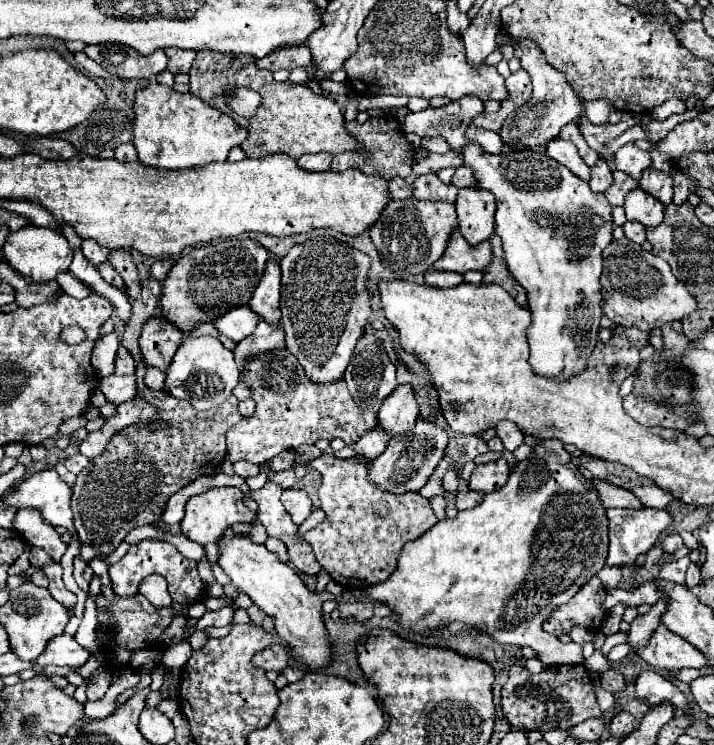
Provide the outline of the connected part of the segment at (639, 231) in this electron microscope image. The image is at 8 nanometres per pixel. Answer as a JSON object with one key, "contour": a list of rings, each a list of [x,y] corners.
{"contour":[[[626,222],[622,228],[624,228],[626,238],[632,240],[632,242],[636,242],[636,244],[642,244],[646,240],[646,228],[642,224],[638,224],[638,222]]]}

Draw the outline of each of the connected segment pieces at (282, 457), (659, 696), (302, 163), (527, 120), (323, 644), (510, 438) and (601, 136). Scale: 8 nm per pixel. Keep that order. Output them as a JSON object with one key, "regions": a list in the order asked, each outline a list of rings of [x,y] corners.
{"regions":[[[[283,452],[272,458],[269,462],[270,469],[274,472],[285,471],[293,468],[295,462],[294,452]]],[[[656,670],[640,672],[638,678],[636,678],[636,682],[634,682],[634,690],[636,690],[636,698],[640,702],[660,704],[660,702],[668,700],[676,708],[686,710],[686,698],[684,698],[684,694],[668,678],[664,678]]],[[[328,152],[304,154],[304,156],[298,158],[298,166],[304,168],[304,170],[312,170],[312,172],[330,170],[330,162],[332,162],[332,154],[328,154]]],[[[516,40],[516,56],[520,58],[522,68],[528,70],[528,74],[532,76],[532,98],[526,104],[522,104],[520,108],[516,108],[516,112],[512,112],[508,116],[508,120],[504,120],[502,130],[498,134],[502,136],[502,140],[506,144],[512,144],[518,148],[524,148],[524,146],[536,148],[536,146],[546,144],[550,138],[558,136],[562,126],[580,118],[584,100],[566,82],[566,74],[558,72],[556,68],[552,68],[546,62],[544,54],[540,52],[540,48],[536,44],[532,44],[532,40]]],[[[234,534],[232,538],[222,536],[218,540],[218,550],[218,564],[222,566],[222,570],[230,576],[232,584],[238,590],[246,592],[256,606],[260,606],[268,616],[274,618],[278,636],[292,648],[296,660],[314,670],[330,664],[330,642],[322,622],[322,602],[335,601],[337,596],[328,592],[310,592],[300,576],[288,564],[284,564],[276,552],[270,552],[264,544],[252,542],[248,534]]],[[[502,420],[496,426],[496,434],[502,438],[502,444],[506,450],[514,452],[522,442],[524,442],[524,432],[510,420]]],[[[586,116],[580,118],[578,122],[578,128],[580,132],[584,134],[584,140],[590,144],[590,148],[594,148],[602,158],[606,158],[606,162],[610,164],[610,168],[614,170],[614,164],[612,164],[612,154],[606,152],[604,144],[616,136],[620,136],[624,130],[626,130],[626,122],[620,122],[616,126],[608,124],[608,126],[594,126]]]]}

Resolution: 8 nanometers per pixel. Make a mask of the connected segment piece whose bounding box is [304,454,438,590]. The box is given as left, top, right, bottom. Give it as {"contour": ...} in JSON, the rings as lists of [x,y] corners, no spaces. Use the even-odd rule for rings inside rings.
{"contour":[[[321,454],[306,466],[322,474],[318,496],[326,518],[322,524],[306,532],[304,538],[312,544],[316,560],[322,564],[322,568],[326,568],[342,588],[364,590],[384,582],[396,568],[396,558],[402,544],[422,536],[422,532],[438,522],[430,508],[430,500],[422,498],[418,492],[404,492],[400,496],[380,492],[380,488],[368,478],[372,460],[366,460],[360,454],[350,458]],[[348,578],[362,582],[346,582]]]}

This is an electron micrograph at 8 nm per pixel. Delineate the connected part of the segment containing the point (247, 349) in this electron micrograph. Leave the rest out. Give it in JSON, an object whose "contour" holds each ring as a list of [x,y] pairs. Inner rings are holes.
{"contour":[[[260,318],[256,330],[238,344],[238,348],[234,352],[234,358],[236,358],[236,364],[242,368],[242,358],[246,358],[246,354],[264,352],[264,350],[282,348],[282,346],[284,346],[282,326],[272,326],[272,324],[268,324]]]}

